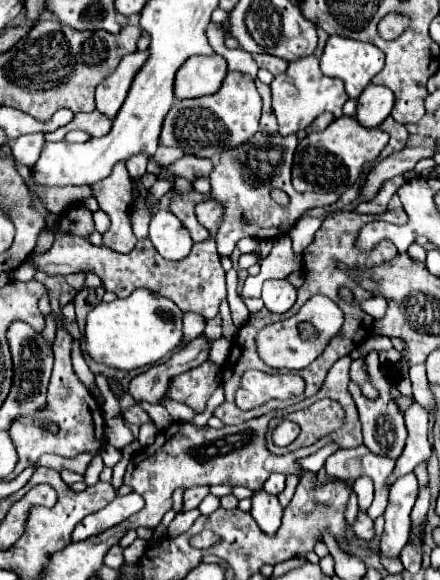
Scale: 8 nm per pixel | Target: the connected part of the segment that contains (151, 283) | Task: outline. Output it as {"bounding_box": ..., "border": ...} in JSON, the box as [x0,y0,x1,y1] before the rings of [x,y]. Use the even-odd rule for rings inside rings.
{"bounding_box":[32,214,226,320],"border":[[[56,214],[48,216],[48,228],[54,232],[54,238],[56,238],[54,246],[42,256],[32,254],[32,262],[38,270],[48,272],[50,276],[56,276],[56,274],[66,276],[72,272],[94,272],[102,278],[104,288],[110,292],[116,292],[118,298],[126,298],[138,288],[148,288],[152,292],[158,292],[160,296],[172,300],[180,310],[198,312],[206,320],[214,318],[218,314],[218,306],[220,306],[222,298],[226,298],[224,268],[220,266],[218,250],[212,244],[214,240],[194,244],[190,256],[180,262],[168,262],[158,254],[158,250],[152,246],[152,242],[148,238],[138,240],[138,244],[132,252],[118,254],[118,252],[110,252],[110,248],[92,246],[90,242],[86,242],[80,236],[62,234],[58,228]]]}

